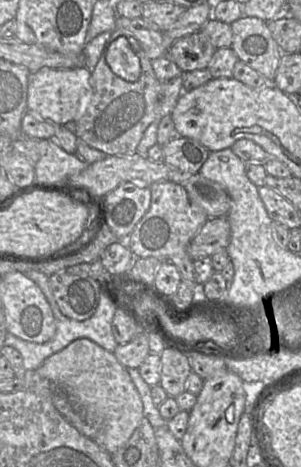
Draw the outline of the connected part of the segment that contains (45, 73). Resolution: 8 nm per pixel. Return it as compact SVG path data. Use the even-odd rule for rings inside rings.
M85 66L70 69L41 68L31 72L28 78L28 111L34 111L47 121L72 131L72 124L84 115L93 95L90 76L91 72Z

